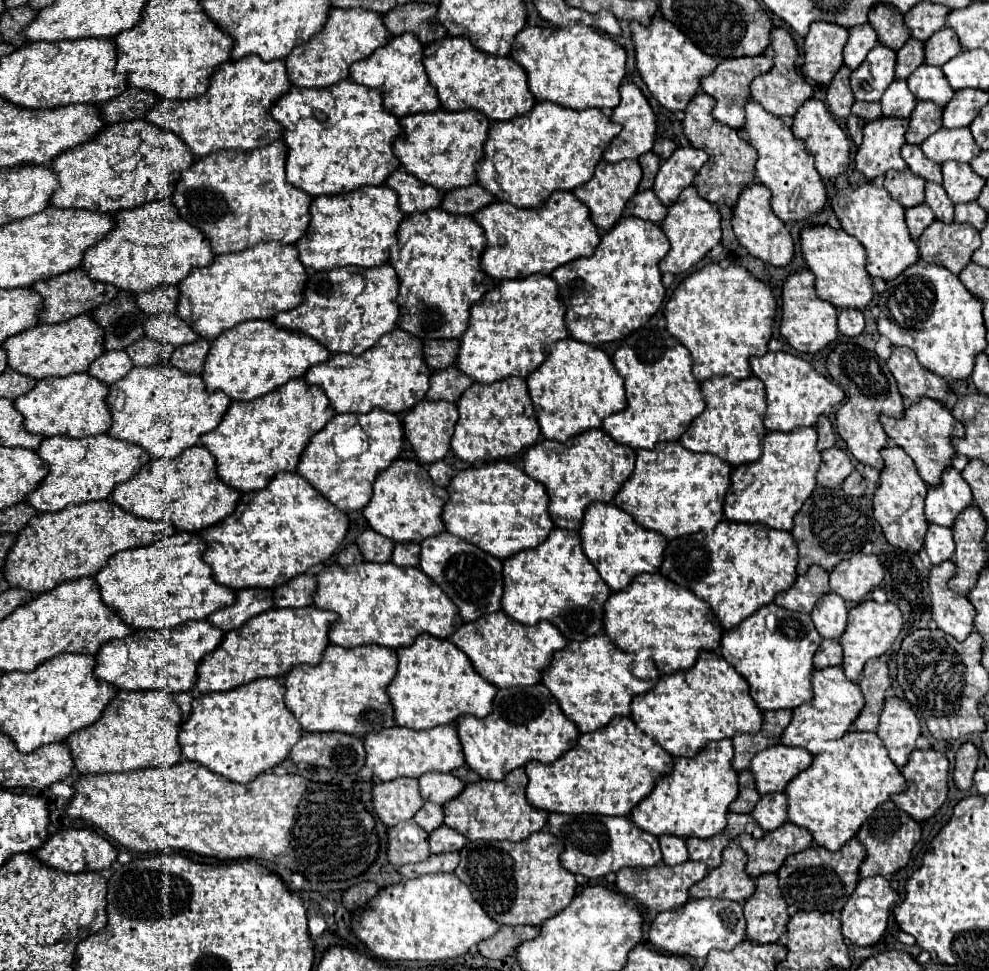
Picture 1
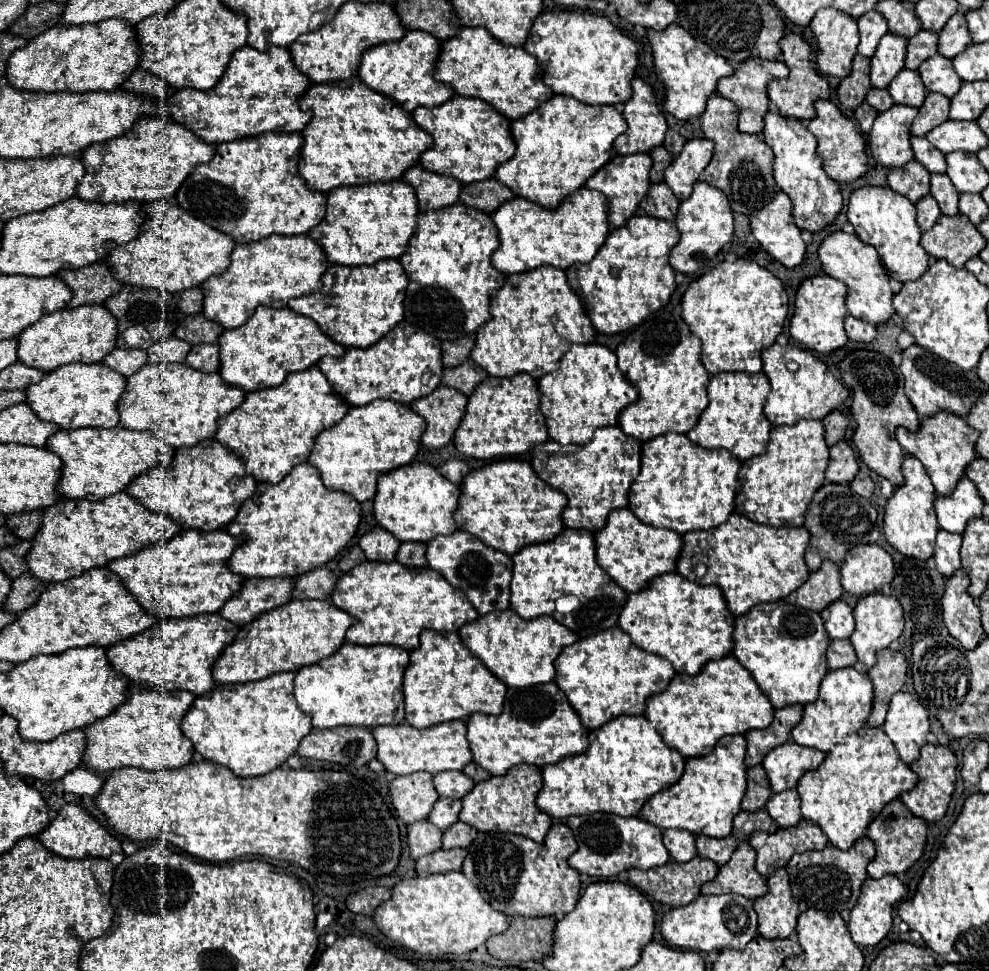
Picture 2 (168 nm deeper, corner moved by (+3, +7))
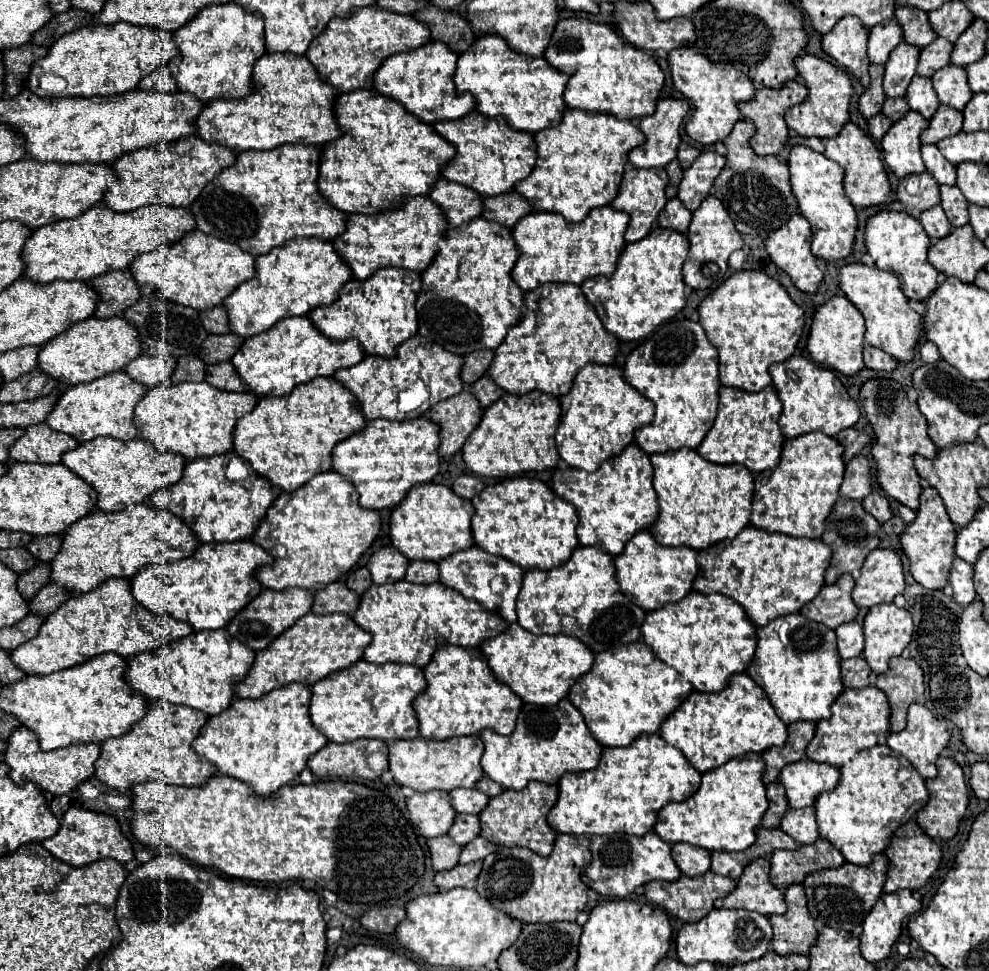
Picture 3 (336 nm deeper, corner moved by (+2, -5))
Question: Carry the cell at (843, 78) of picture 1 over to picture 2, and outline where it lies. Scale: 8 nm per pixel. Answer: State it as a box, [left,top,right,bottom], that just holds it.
[837,56,869,110]

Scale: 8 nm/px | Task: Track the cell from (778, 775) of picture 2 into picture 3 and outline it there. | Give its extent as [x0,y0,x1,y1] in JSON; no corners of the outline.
[780,758,840,808]

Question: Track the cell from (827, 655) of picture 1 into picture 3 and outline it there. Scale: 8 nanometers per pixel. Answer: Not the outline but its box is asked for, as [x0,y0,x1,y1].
[842,656,872,688]

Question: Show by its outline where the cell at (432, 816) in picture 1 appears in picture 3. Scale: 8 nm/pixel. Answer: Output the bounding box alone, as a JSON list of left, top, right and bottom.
[448,814,480,846]

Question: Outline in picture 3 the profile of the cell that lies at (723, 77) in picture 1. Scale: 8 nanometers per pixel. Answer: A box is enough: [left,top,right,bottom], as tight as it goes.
[740,80,808,156]

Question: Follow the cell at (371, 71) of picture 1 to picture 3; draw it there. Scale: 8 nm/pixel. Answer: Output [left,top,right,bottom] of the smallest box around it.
[374,40,476,124]

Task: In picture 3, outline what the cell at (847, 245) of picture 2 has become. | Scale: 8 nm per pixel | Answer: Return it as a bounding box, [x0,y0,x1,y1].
[840,264,924,362]

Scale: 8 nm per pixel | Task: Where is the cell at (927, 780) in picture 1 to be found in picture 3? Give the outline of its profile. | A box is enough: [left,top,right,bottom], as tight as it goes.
[916,758,968,840]

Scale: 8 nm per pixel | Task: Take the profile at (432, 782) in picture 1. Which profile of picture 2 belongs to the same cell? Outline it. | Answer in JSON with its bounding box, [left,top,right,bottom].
[433,772,475,798]

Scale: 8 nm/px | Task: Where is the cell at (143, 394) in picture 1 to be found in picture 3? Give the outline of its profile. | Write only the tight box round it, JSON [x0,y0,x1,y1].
[134,382,258,460]

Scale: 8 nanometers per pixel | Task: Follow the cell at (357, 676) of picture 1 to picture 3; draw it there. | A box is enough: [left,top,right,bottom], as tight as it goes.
[310,660,426,742]

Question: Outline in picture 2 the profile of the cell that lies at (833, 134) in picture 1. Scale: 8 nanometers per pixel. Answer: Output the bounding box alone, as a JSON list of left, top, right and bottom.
[807,100,867,182]

